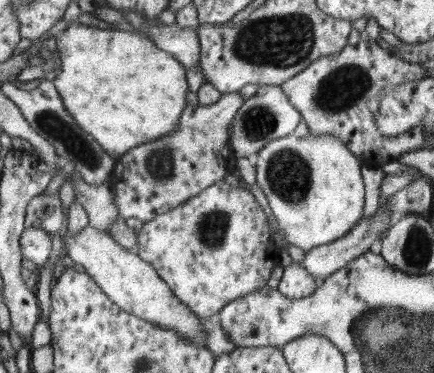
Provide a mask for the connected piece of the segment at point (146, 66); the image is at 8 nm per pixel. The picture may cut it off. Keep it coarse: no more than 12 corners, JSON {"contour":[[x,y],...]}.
{"contour":[[135,31],[57,36],[56,90],[112,158],[179,129],[187,79]]}

